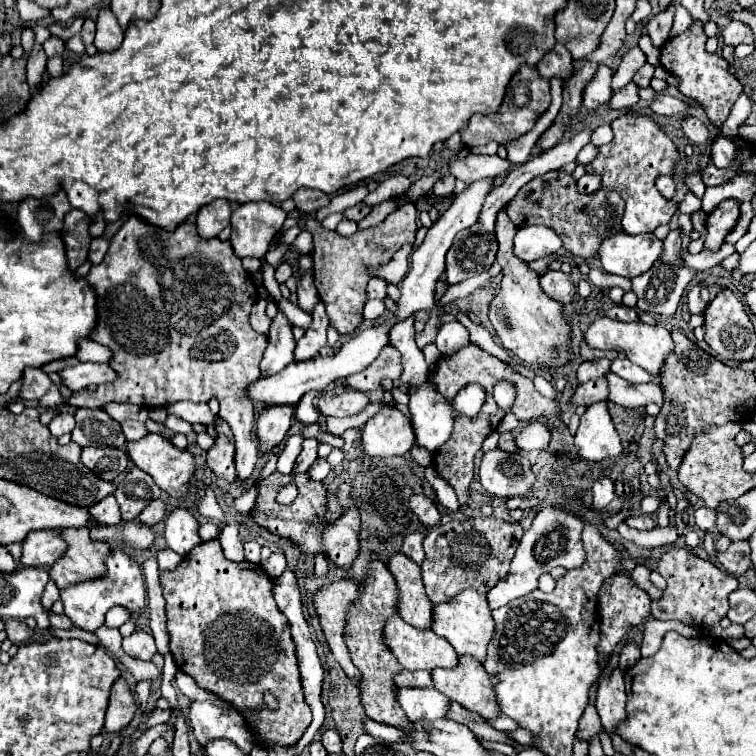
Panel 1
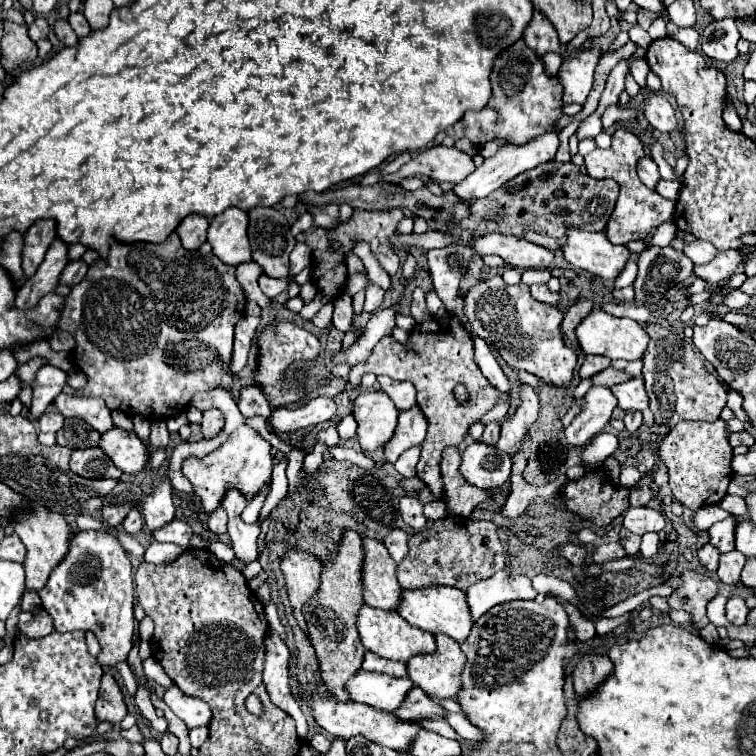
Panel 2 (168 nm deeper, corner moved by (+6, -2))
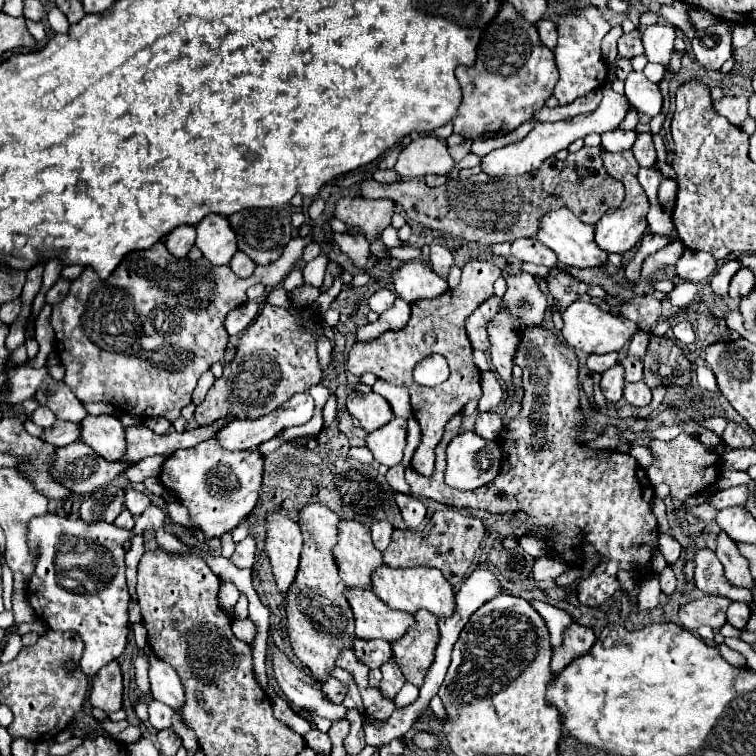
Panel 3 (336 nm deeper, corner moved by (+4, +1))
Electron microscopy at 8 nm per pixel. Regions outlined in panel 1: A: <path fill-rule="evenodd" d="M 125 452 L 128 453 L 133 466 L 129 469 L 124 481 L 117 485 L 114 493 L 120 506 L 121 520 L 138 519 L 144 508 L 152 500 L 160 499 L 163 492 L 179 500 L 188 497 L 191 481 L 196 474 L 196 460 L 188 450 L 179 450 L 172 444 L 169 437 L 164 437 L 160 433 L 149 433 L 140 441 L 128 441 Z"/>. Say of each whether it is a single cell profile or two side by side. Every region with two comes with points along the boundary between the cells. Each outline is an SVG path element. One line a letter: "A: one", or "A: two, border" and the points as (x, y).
A: two, border (133, 466), (137, 466), (145, 471), (163, 491)

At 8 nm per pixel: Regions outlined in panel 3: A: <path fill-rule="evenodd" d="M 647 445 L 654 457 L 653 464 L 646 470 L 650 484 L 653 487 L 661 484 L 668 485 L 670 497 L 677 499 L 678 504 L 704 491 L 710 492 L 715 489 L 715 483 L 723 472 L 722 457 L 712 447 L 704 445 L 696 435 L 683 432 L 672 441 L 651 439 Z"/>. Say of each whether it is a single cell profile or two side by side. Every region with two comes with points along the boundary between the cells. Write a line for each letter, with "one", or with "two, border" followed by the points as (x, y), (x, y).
A: one

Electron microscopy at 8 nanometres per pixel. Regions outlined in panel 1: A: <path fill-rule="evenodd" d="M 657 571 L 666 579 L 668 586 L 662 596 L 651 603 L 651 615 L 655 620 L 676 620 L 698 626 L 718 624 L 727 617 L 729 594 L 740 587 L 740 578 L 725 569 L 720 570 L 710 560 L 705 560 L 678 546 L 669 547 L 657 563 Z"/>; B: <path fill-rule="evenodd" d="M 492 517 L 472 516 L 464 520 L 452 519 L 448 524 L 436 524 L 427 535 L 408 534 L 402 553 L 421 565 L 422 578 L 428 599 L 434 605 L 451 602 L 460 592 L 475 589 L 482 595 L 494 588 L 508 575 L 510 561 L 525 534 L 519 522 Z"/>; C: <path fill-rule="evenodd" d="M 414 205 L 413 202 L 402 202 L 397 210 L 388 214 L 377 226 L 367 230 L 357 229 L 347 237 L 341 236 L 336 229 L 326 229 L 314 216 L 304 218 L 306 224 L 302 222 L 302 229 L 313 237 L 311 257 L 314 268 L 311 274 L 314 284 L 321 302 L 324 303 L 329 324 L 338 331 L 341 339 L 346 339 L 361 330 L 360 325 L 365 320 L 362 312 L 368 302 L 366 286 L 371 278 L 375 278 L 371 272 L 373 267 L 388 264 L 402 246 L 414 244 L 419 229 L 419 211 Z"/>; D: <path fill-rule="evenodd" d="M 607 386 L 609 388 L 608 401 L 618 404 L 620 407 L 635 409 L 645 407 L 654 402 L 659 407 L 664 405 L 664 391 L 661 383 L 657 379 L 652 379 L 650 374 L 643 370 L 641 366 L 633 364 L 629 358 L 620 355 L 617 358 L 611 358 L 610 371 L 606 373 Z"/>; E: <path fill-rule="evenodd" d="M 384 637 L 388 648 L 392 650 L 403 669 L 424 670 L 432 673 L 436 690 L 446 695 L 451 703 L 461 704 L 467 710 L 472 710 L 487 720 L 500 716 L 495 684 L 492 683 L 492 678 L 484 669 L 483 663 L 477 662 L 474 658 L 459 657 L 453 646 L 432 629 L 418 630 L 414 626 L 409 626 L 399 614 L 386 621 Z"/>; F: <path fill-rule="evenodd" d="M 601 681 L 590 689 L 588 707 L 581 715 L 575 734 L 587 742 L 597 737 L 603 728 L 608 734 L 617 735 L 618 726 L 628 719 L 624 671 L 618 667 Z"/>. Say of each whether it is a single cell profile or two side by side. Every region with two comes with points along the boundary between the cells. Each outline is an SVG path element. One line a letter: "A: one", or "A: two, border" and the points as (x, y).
A: one
B: two, border (425, 535), (422, 538), (422, 547), (425, 552), (425, 559), (422, 564)
C: one
D: two, border (610, 371), (631, 382), (641, 383), (652, 379)
E: two, border (459, 657), (458, 664), (454, 668), (435, 668), (432, 672)
F: two, border (597, 685), (594, 704), (600, 724), (603, 727)

